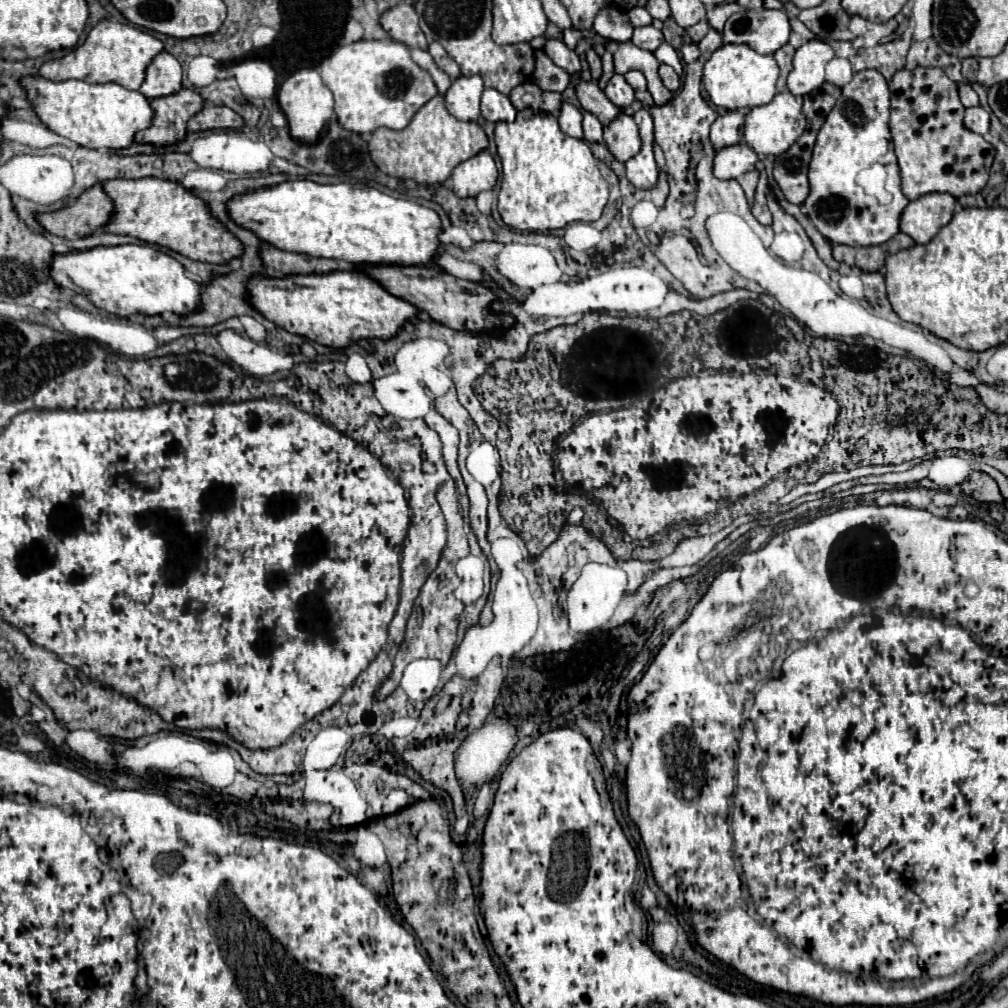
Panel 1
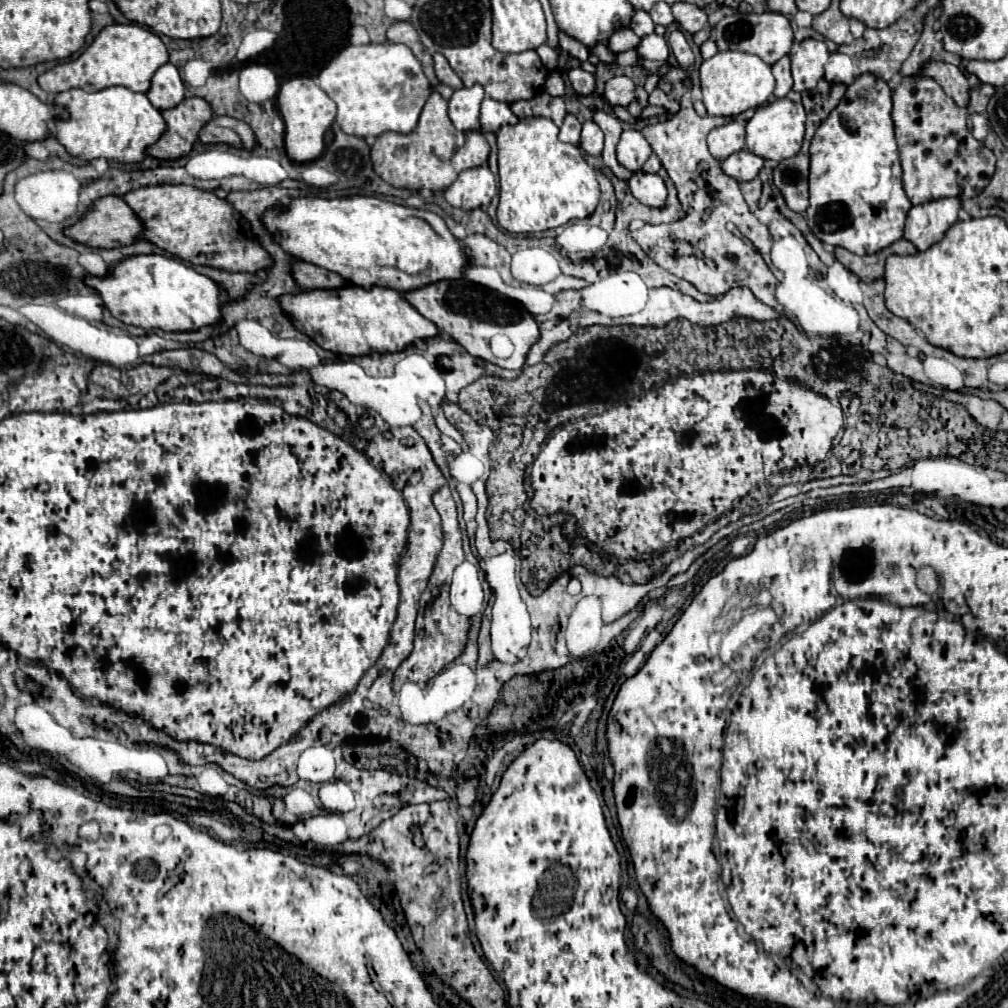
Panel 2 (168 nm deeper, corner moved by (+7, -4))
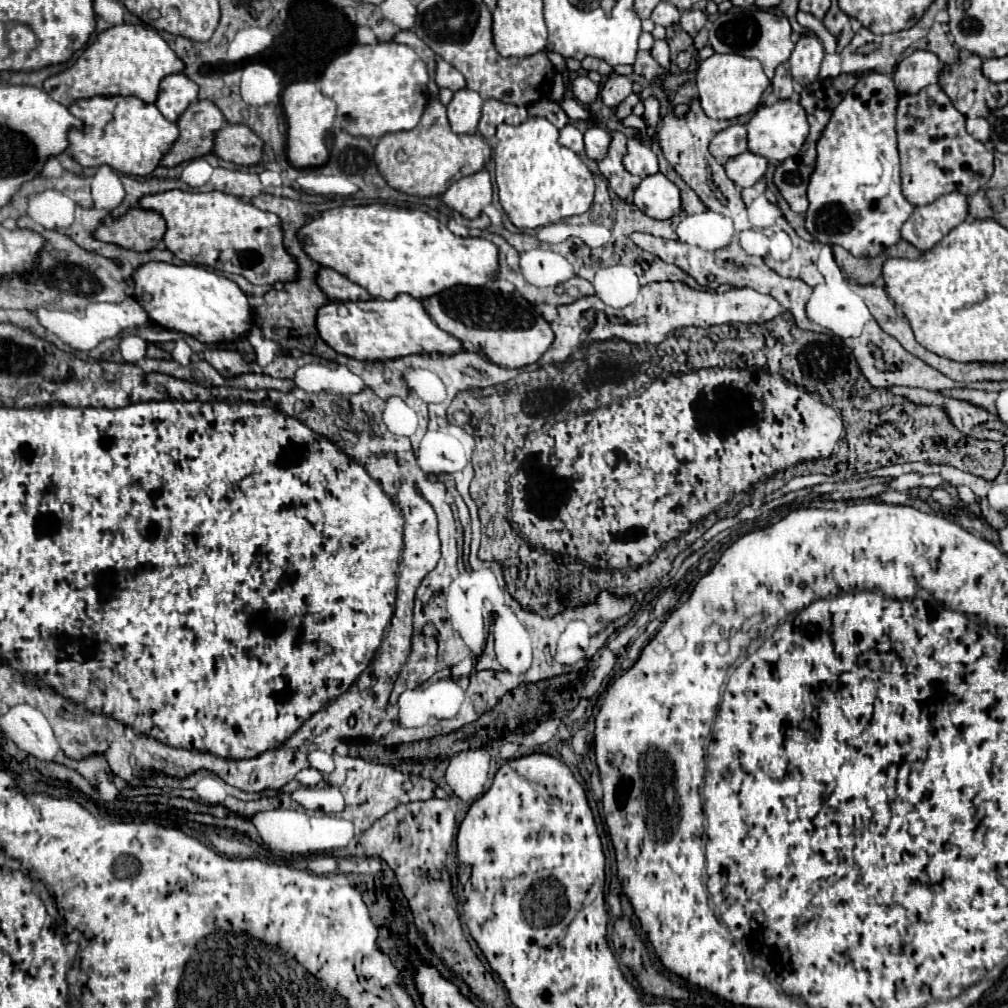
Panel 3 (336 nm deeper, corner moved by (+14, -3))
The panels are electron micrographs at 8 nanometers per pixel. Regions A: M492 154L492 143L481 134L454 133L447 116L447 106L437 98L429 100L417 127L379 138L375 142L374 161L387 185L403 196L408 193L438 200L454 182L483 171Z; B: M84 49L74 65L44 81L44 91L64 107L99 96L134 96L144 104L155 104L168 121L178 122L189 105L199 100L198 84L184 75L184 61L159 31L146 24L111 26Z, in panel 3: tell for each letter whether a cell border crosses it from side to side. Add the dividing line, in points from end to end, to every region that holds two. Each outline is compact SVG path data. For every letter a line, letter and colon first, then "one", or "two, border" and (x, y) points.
A: one
B: two, border (183, 74), (168, 74), (159, 83), (155, 103)

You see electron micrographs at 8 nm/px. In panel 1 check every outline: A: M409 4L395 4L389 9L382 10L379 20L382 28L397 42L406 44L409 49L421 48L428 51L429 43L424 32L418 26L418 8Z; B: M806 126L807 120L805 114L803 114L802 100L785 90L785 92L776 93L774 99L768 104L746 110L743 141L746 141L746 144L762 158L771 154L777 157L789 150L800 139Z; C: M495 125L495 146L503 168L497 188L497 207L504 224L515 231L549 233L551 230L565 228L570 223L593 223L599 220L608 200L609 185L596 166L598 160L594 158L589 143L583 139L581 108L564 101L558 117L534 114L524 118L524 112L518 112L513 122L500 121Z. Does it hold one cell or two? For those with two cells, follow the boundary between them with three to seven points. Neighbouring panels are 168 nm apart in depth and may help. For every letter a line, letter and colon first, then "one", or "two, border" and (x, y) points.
A: one
B: one
C: two, border (557, 117), (559, 127), (567, 135), (582, 139)

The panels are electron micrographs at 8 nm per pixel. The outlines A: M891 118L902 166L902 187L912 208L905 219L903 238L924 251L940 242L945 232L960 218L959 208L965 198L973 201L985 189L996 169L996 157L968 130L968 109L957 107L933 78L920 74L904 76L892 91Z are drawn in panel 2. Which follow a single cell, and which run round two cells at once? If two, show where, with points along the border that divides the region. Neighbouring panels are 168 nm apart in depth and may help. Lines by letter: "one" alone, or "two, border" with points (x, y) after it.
A: two, border (963, 200), (953, 196), (939, 197), (912, 205)

